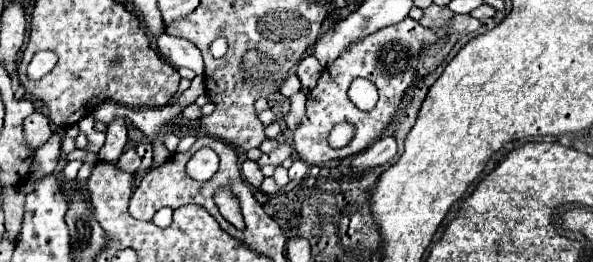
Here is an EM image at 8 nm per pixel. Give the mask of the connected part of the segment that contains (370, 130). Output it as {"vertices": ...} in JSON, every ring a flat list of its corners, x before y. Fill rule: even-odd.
{"vertices":[[404,18,398,24,380,28,378,32,368,34,368,36,360,38,358,42,352,42,336,58,336,62,330,64,322,72,316,88,308,94,306,118,302,118,302,122,294,130,294,150,296,150,298,158,302,162,306,162,308,166,312,166,312,164,326,164,328,160,340,160,350,154,358,154,358,152,366,150,374,142,374,138,382,136,384,128,392,122,396,108,402,100,402,94,410,86,410,82,416,74,416,58,418,58,422,46,432,44,434,40,438,40,438,30,428,30,412,18],[358,76,368,78,378,88,380,100,374,106,374,110,370,110,370,112,358,110,346,96,350,82],[340,122,354,124,354,136,348,146,332,148,328,144,328,136,334,130,334,126]]}

